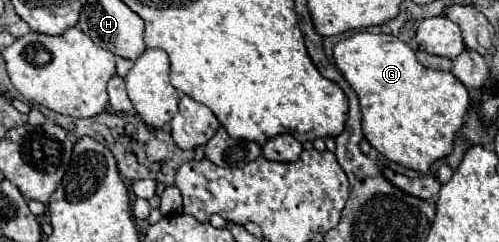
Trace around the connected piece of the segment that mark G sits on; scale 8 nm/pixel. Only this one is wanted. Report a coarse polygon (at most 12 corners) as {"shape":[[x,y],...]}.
{"shape":[[395,36],[333,48],[363,134],[417,172],[453,150],[471,106]]}

